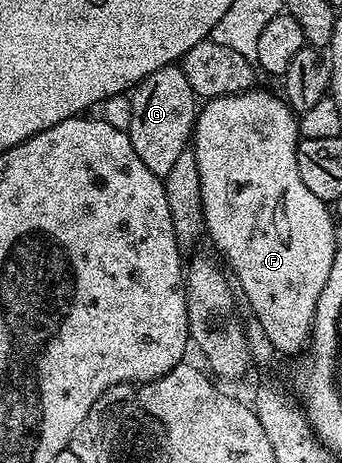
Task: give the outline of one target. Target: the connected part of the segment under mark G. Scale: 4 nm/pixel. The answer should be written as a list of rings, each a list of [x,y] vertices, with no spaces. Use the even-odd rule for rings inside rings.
[[[175,63],[152,71],[152,75],[134,86],[129,98],[131,125],[128,132],[132,147],[136,147],[136,155],[140,155],[144,167],[148,167],[152,175],[164,179],[168,171],[172,171],[176,159],[187,152],[194,136],[196,98],[192,87],[188,87],[188,79],[184,79],[181,64]]]

